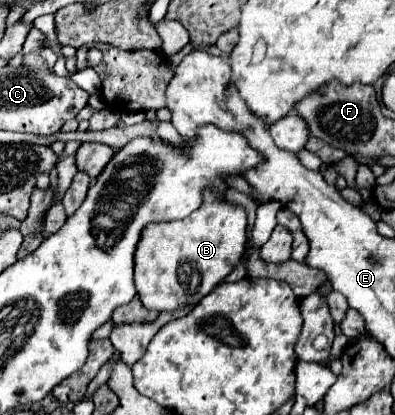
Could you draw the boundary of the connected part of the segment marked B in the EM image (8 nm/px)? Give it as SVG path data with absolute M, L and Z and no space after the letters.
M208 192L206 202L186 220L152 222L144 228L134 256L134 284L148 310L174 312L196 306L242 260L246 252L246 214L228 202L216 202Z

